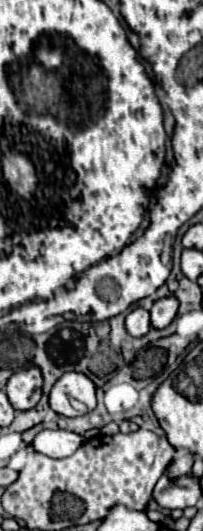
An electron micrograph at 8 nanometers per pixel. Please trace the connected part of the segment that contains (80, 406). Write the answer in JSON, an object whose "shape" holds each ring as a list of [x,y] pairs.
{"shape":[[[65,373],[51,389],[49,405],[65,417],[79,417],[97,407],[95,385],[83,373]]]}

